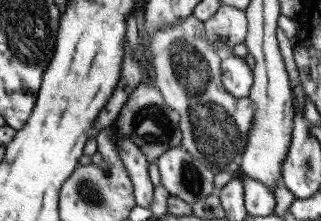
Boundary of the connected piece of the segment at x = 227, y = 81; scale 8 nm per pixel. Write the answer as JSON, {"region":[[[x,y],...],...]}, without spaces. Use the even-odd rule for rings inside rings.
{"region":[[[231,55],[220,61],[220,78],[224,90],[234,98],[247,97],[253,74],[244,59]]]}

